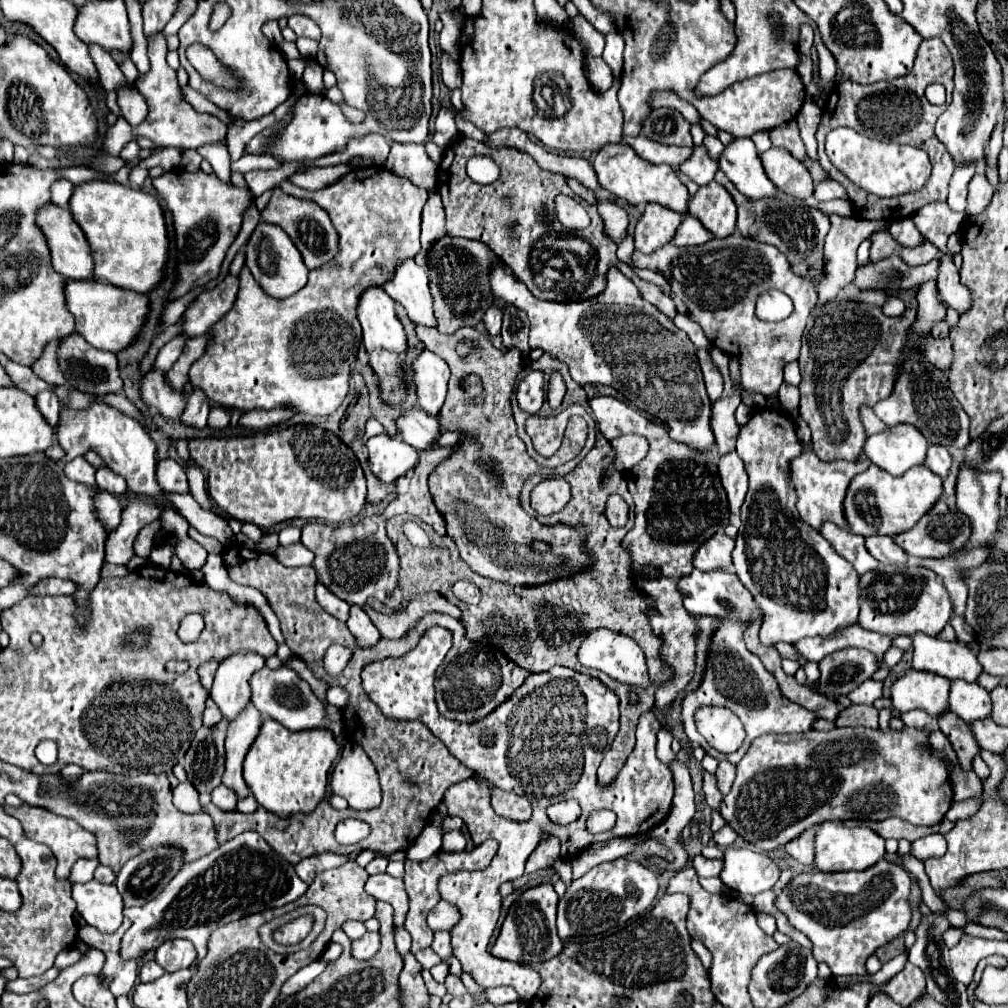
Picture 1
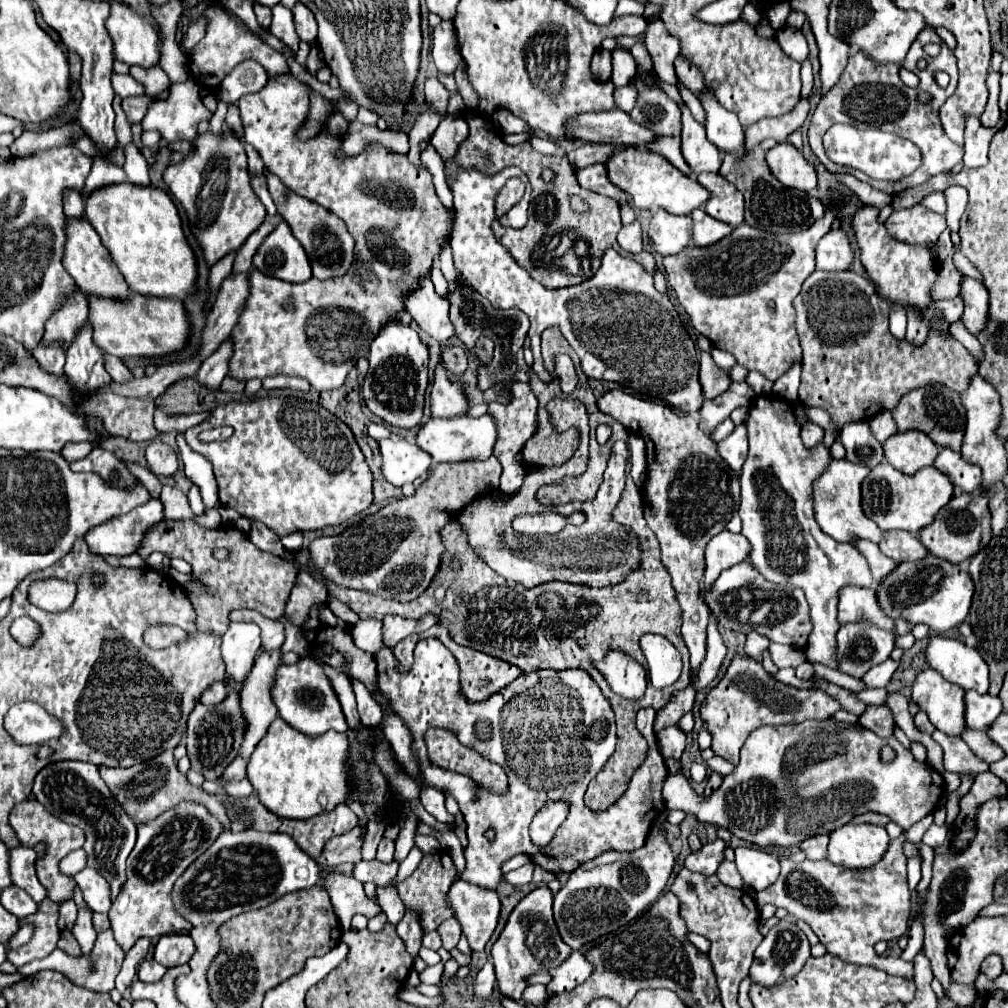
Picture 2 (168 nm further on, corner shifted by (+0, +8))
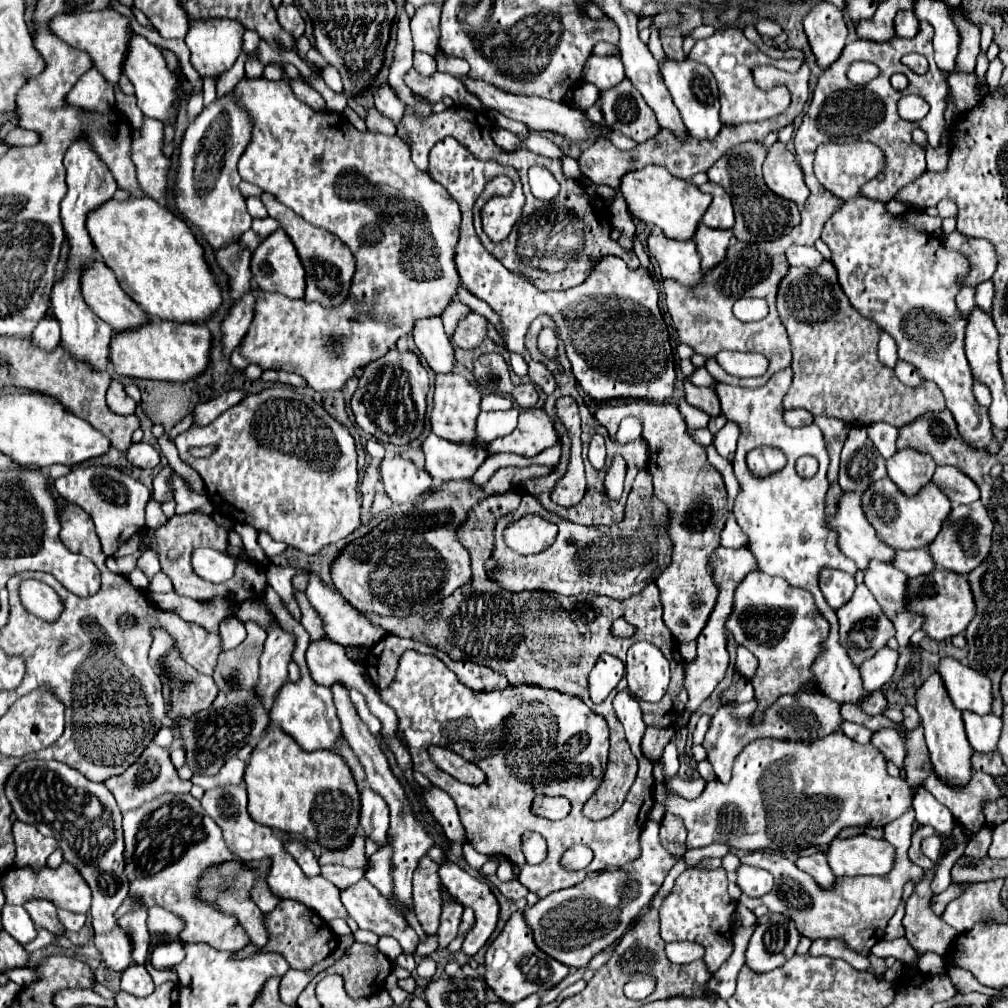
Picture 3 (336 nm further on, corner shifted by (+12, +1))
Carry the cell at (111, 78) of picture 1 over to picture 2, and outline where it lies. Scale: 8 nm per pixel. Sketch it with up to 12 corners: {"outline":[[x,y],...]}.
{"outline":[[113,71],[111,83],[119,97],[143,95],[145,85],[131,75]]}

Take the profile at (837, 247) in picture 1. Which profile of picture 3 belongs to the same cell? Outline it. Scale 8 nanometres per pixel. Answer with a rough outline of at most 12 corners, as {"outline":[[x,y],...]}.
{"outline":[[813,246],[787,250],[789,266],[817,268],[823,256]]}

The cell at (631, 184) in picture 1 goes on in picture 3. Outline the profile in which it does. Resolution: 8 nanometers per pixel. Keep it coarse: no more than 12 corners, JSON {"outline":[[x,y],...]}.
{"outline":[[657,164],[625,174],[635,218],[693,240],[711,204]]}

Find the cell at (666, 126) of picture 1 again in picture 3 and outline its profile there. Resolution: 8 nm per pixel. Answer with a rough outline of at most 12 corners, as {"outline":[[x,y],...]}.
{"outline":[[629,78],[601,90],[611,130],[637,144],[659,132]]}

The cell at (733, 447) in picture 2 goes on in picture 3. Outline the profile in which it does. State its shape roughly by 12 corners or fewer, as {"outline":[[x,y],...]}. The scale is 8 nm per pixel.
{"outline":[[733,420],[717,432],[717,452],[733,460],[741,430]]}

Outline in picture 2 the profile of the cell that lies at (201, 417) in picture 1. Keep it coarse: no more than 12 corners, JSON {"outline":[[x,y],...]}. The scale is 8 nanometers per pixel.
{"outline":[[227,339],[197,373],[197,383],[219,389],[227,375],[231,341]]}

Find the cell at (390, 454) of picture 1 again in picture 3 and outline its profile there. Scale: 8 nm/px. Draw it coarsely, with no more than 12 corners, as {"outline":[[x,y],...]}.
{"outline":[[401,456],[381,462],[385,492],[413,504],[433,490],[429,472]]}

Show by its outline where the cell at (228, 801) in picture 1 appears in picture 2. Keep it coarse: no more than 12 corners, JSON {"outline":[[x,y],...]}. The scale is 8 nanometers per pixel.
{"outline":[[237,759],[225,769],[225,781],[247,777],[247,759]]}

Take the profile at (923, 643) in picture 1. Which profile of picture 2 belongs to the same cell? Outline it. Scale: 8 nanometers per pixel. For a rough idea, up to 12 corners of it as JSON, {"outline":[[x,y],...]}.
{"outline":[[929,637],[929,667],[963,689],[987,693],[989,669],[977,649]]}

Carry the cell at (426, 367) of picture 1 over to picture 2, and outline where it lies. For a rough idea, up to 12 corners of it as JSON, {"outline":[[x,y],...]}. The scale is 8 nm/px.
{"outline":[[439,363],[431,381],[431,415],[465,415],[467,399]]}

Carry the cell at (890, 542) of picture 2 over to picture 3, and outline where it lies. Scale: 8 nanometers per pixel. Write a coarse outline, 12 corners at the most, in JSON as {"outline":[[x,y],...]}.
{"outline":[[927,548],[899,550],[895,568],[909,578],[937,568]]}

